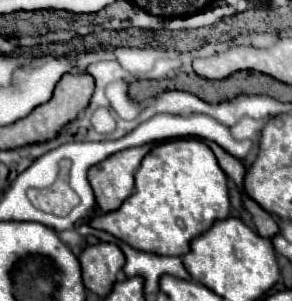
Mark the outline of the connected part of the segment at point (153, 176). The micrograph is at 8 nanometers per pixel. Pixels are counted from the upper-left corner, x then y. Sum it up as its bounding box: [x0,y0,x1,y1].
[90,138,230,256]

